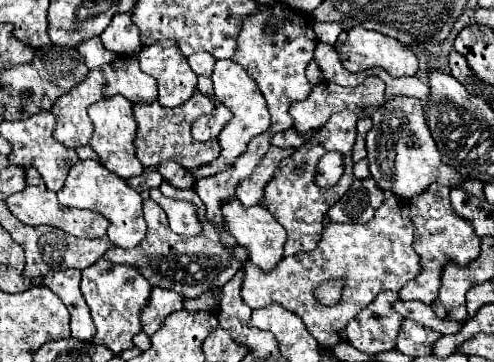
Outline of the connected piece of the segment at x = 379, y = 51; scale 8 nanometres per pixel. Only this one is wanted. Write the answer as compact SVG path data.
M353 27L349 31L343 31L335 43L335 51L339 53L339 59L345 65L345 69L351 73L365 71L371 67L381 67L393 77L407 77L407 75L415 75L417 67L419 67L417 53L413 49L407 49L397 39L385 37L379 31L369 31L363 27Z

